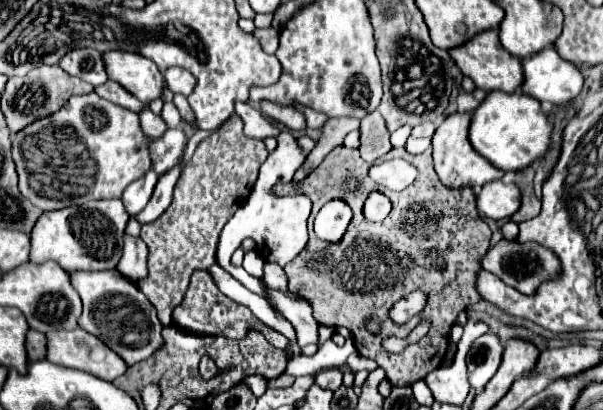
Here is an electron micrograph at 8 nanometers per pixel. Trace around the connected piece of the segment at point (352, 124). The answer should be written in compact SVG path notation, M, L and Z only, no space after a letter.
M336 118L336 120L328 120L322 138L318 140L316 148L310 152L310 158L306 158L304 166L294 174L294 182L304 180L336 146L342 146L344 138L348 132L356 130L360 126L358 118Z

